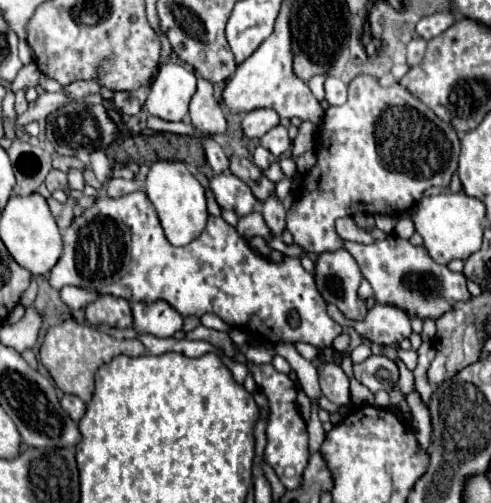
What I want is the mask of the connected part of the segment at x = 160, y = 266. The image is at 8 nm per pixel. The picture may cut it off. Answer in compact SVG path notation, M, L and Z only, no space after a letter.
M140 191L122 195L118 199L100 197L90 209L78 215L62 235L64 253L50 271L50 285L62 289L66 285L92 289L102 295L124 297L126 301L166 301L182 317L202 317L204 313L218 315L230 327L240 327L264 343L310 343L314 347L330 347L342 333L342 327L328 315L322 295L316 291L314 277L302 269L300 259L284 257L282 263L268 261L254 251L248 241L230 227L222 217L208 219L206 229L198 239L186 247L168 243L164 229L158 223L156 209Z

